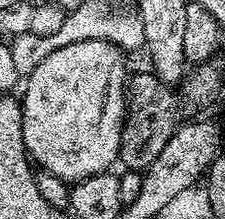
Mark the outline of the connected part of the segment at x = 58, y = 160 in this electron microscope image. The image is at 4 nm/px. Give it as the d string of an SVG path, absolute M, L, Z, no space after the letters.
M79 41L71 42L70 45L63 46L62 49L55 50L47 55L47 58L39 62L24 81L25 96L20 97L21 109L23 110L23 142L25 151L29 153L32 163L38 169L57 175L59 179L66 182L76 182L86 180L100 172L108 172L118 163L121 155L121 127L125 121L125 93L127 91L127 71L125 72L126 53L109 41Z

